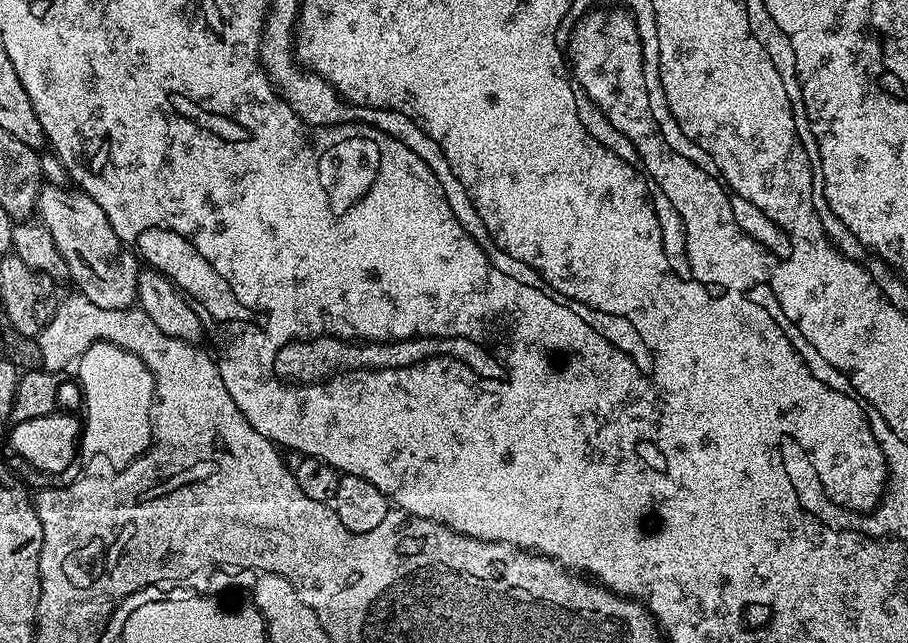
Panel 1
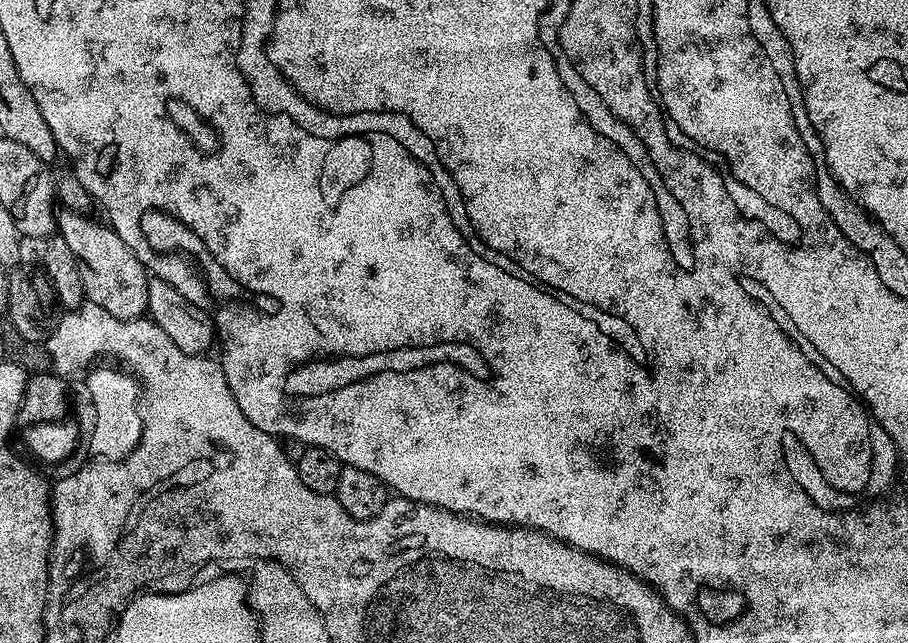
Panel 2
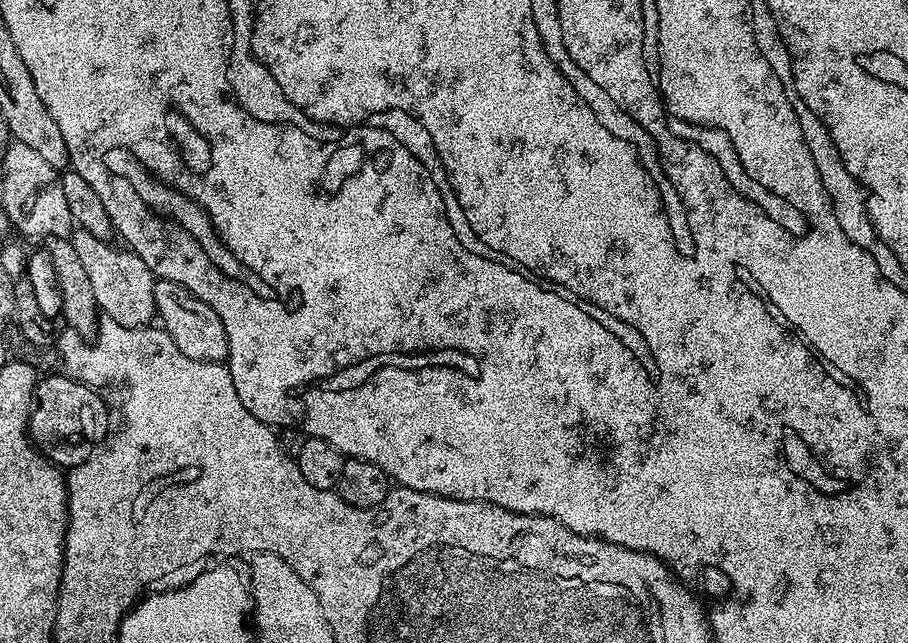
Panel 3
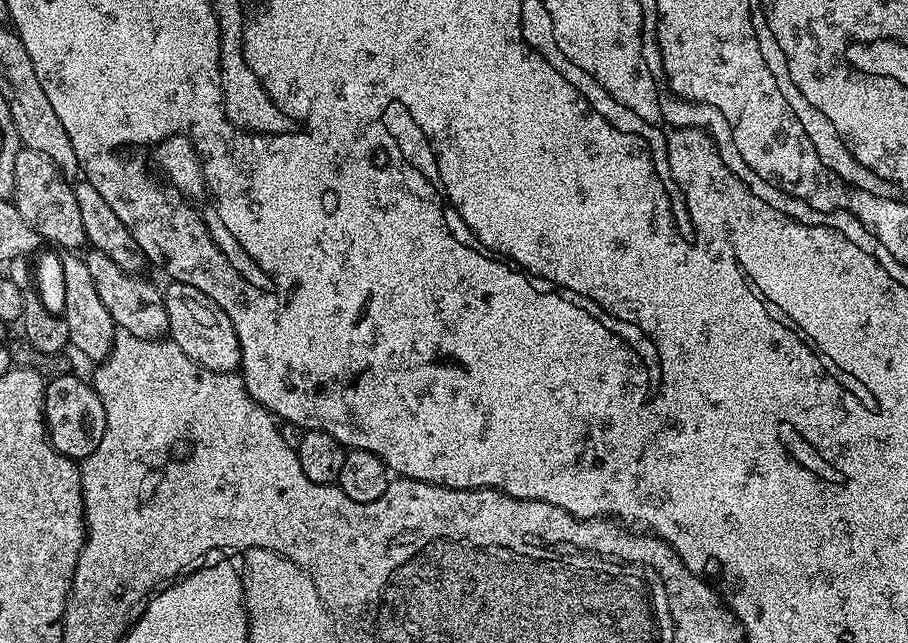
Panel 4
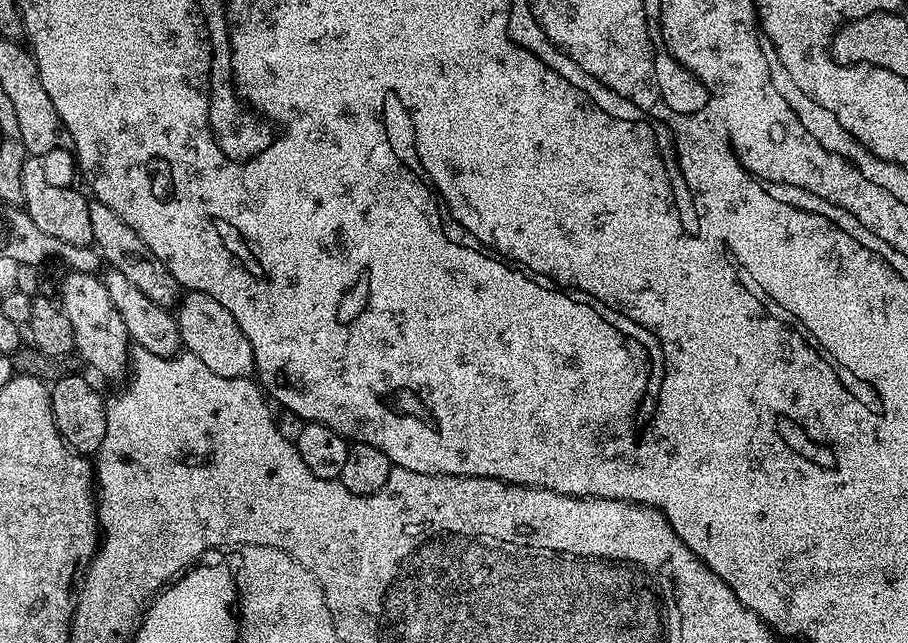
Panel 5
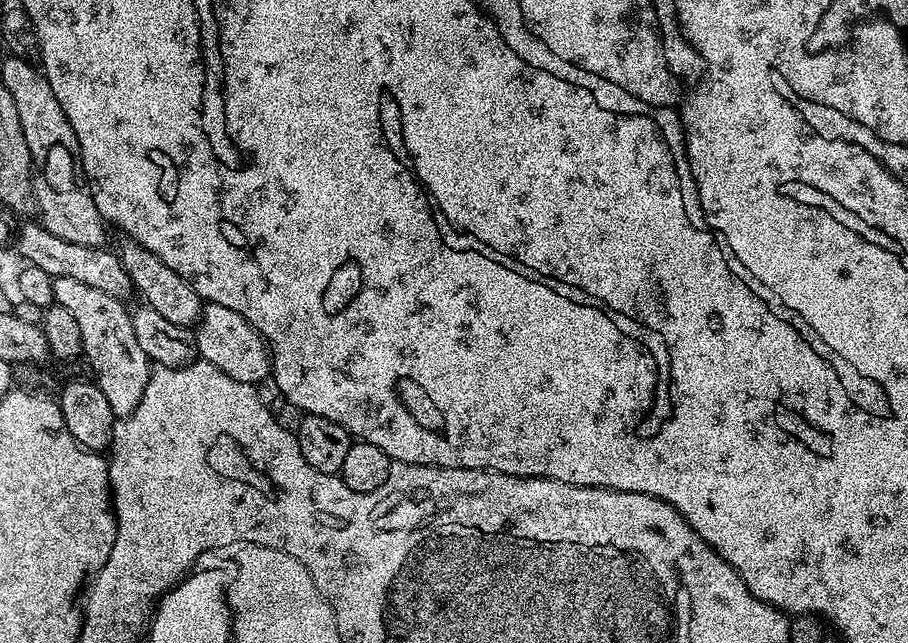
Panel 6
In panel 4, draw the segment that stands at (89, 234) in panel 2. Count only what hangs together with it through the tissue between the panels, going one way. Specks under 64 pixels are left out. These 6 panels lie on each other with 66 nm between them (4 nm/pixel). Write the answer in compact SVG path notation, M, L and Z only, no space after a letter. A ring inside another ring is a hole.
M95 250L89 253L84 256L84 261L90 270L90 278L94 278L98 298L102 298L102 306L110 310L110 318L116 324L117 329L134 334L134 338L161 339L167 333L168 319L158 288L156 292L154 285L147 284L143 280L145 278L143 275L122 270L122 266L118 266L111 258L106 258L106 254Z

